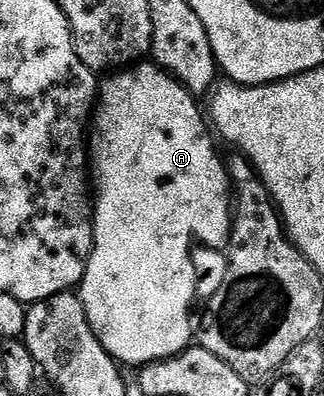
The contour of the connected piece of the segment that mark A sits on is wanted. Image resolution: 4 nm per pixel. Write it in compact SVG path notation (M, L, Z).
M137 63L123 71L105 76L98 85L98 100L94 106L94 124L90 129L90 181L94 186L94 216L92 218L92 253L84 280L78 286L80 302L88 316L94 335L102 343L104 350L121 366L143 367L155 361L165 361L167 357L177 357L194 341L194 321L192 325L192 300L196 297L196 269L192 266L192 240L197 237L204 245L220 249L229 244L232 236L234 216L234 186L228 175L225 158L220 158L216 145L212 142L206 113L200 110L197 98L181 85L171 73L165 73L155 63Z

